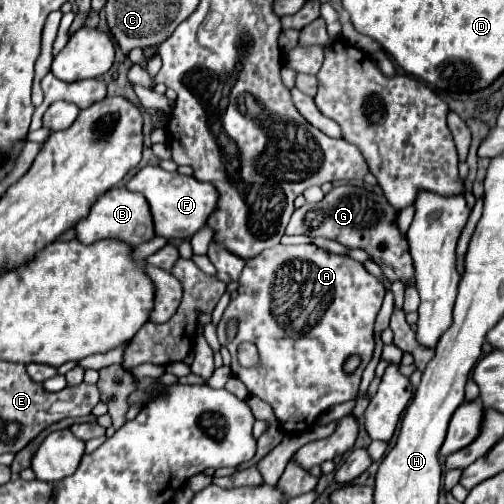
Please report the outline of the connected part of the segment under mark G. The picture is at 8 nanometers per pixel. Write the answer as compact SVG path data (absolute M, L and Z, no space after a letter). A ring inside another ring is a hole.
M344 185L344 187L334 187L320 203L310 205L310 207L300 207L294 211L286 233L288 235L318 235L318 237L326 237L326 239L334 239L344 243L348 249L366 249L370 253L370 257L382 267L384 275L390 281L402 279L404 285L414 283L414 267L412 267L412 257L408 253L408 243L406 237L398 231L396 227L396 215L398 211L394 211L390 207L388 201L384 201L384 195L372 193L370 201L368 201L370 193L362 187L354 187L354 185Z

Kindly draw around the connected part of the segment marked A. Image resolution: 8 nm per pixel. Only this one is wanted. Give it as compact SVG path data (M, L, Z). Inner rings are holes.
M276 245L246 261L238 279L238 295L230 301L218 325L218 339L232 355L232 373L244 381L250 395L260 397L274 409L284 431L302 433L308 431L316 423L316 417L326 409L356 397L362 371L374 353L374 321L382 307L382 299L384 285L370 275L362 263L350 257L332 255L316 245ZM230 321L238 323L234 339L228 339L226 333ZM244 341L258 347L258 367L246 369L238 363L236 349ZM352 355L360 357L360 365L354 373L346 373L344 363Z

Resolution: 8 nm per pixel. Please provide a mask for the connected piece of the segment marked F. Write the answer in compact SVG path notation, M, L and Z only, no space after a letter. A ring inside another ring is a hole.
M142 167L126 187L130 191L140 191L148 199L154 215L156 235L162 235L168 241L190 239L194 233L206 227L210 213L214 213L214 207L218 207L218 189L214 189L214 185L202 183L196 177L164 171L162 167Z

